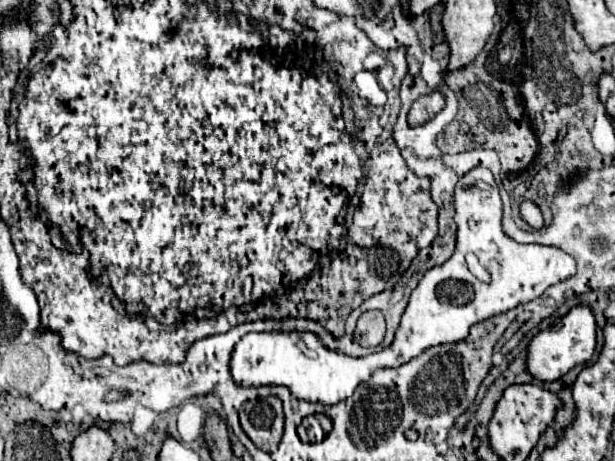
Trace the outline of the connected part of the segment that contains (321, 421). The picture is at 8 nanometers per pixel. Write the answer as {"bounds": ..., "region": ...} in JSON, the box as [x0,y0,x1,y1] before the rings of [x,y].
{"bounds":[297,414,332,442],"region":[[[312,414],[305,417],[297,428],[297,433],[303,442],[322,442],[330,433],[332,423],[326,415]]]}

